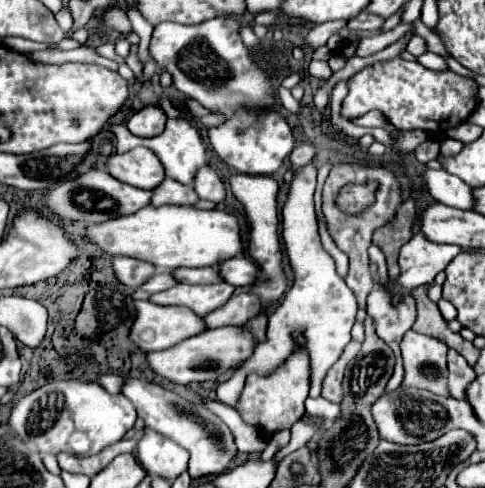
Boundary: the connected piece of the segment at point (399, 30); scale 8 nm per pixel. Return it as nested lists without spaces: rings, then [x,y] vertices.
[[[399,24],[397,28],[385,32],[385,34],[377,34],[377,36],[369,36],[369,38],[363,38],[359,44],[357,44],[357,50],[355,50],[355,56],[371,56],[379,50],[385,50],[389,44],[397,42],[403,34],[407,32],[413,32],[413,26],[409,24]]]

